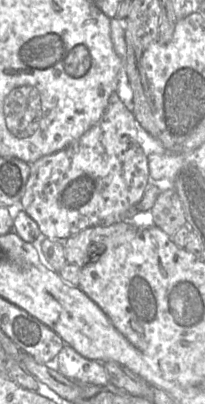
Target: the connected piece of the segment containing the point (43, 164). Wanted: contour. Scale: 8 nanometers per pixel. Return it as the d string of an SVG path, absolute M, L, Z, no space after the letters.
M113 92L101 120L63 150L41 157L30 164L30 175L21 207L38 225L42 235L64 242L82 230L96 225L128 221L125 213L143 197L149 185L148 158L137 141L137 120Z

